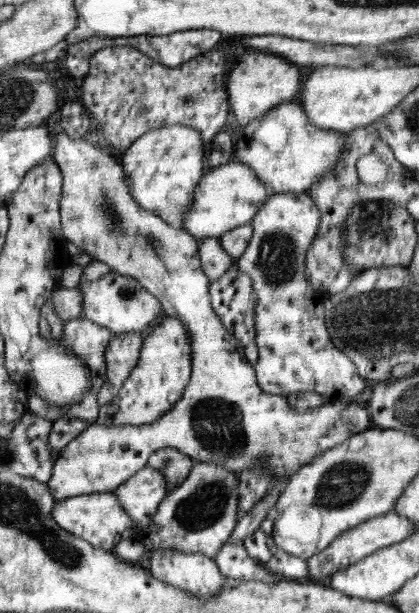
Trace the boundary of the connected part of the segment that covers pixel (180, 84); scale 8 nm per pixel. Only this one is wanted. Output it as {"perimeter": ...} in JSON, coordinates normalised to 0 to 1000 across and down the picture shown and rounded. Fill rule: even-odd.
{"perimeter":[[[315,75],[253,77],[215,98],[215,119],[198,129],[193,166],[239,202],[253,232],[289,245],[370,209],[415,204],[477,214],[492,237],[542,202],[551,173],[535,140],[551,121],[554,98],[558,88],[516,80],[422,109],[399,109]]]}

